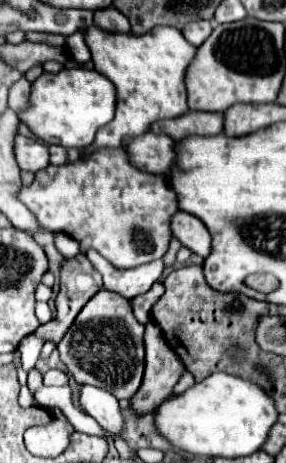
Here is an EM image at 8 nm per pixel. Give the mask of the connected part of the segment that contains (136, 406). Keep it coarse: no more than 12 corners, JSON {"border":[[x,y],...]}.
{"border":[[146,323],[144,383],[130,399],[152,413],[184,371],[158,323]]}

